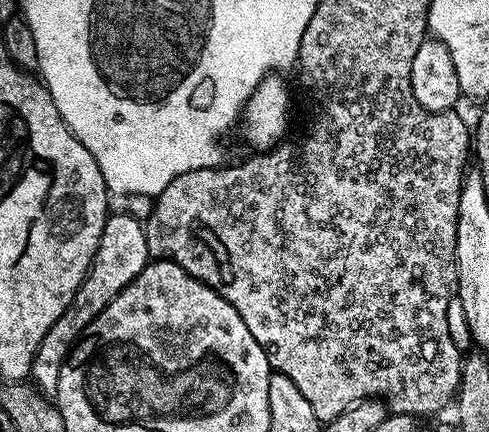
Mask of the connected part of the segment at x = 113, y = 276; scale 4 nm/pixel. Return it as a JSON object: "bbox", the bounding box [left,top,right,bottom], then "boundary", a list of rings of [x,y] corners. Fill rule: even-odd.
{"bbox":[30,212,149,395],"boundary":[[[113,212],[109,215],[102,227],[92,265],[88,274],[84,276],[83,283],[78,287],[70,307],[66,307],[66,311],[58,315],[50,331],[42,335],[42,343],[32,356],[30,381],[35,388],[45,395],[55,394],[58,375],[62,375],[62,367],[68,361],[68,354],[72,352],[73,345],[84,334],[89,323],[146,268],[149,260],[144,221],[131,217],[128,213]]]}

